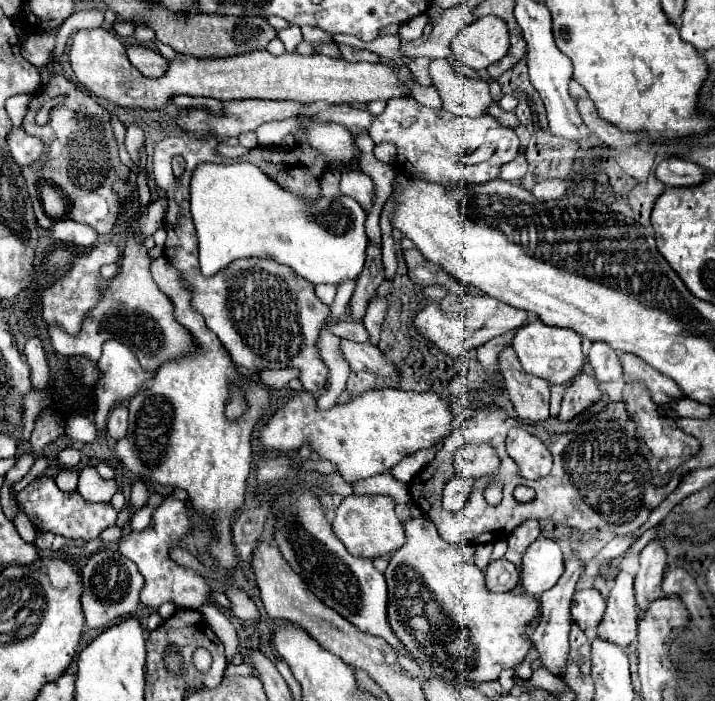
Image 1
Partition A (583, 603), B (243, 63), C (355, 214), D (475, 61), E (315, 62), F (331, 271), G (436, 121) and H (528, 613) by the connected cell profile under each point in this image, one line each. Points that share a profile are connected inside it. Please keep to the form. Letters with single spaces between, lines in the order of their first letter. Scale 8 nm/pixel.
A
B E
C F
D
G
H

